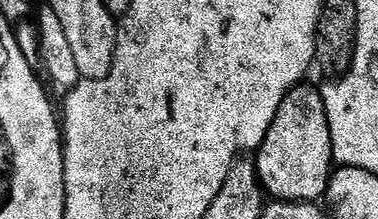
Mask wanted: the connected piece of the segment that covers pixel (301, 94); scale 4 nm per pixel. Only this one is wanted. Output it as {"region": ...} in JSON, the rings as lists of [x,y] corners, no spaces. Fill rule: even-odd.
{"region":[[[303,82],[289,92],[284,98],[284,102],[280,102],[280,106],[276,110],[276,118],[270,124],[268,134],[264,138],[264,142],[256,149],[256,163],[258,166],[258,181],[261,182],[265,195],[273,198],[278,202],[318,202],[326,195],[326,188],[330,185],[330,177],[332,175],[332,165],[334,164],[334,151],[332,150],[332,134],[328,126],[328,114],[326,107],[322,101],[322,93],[317,87],[309,88],[309,83]]]}

